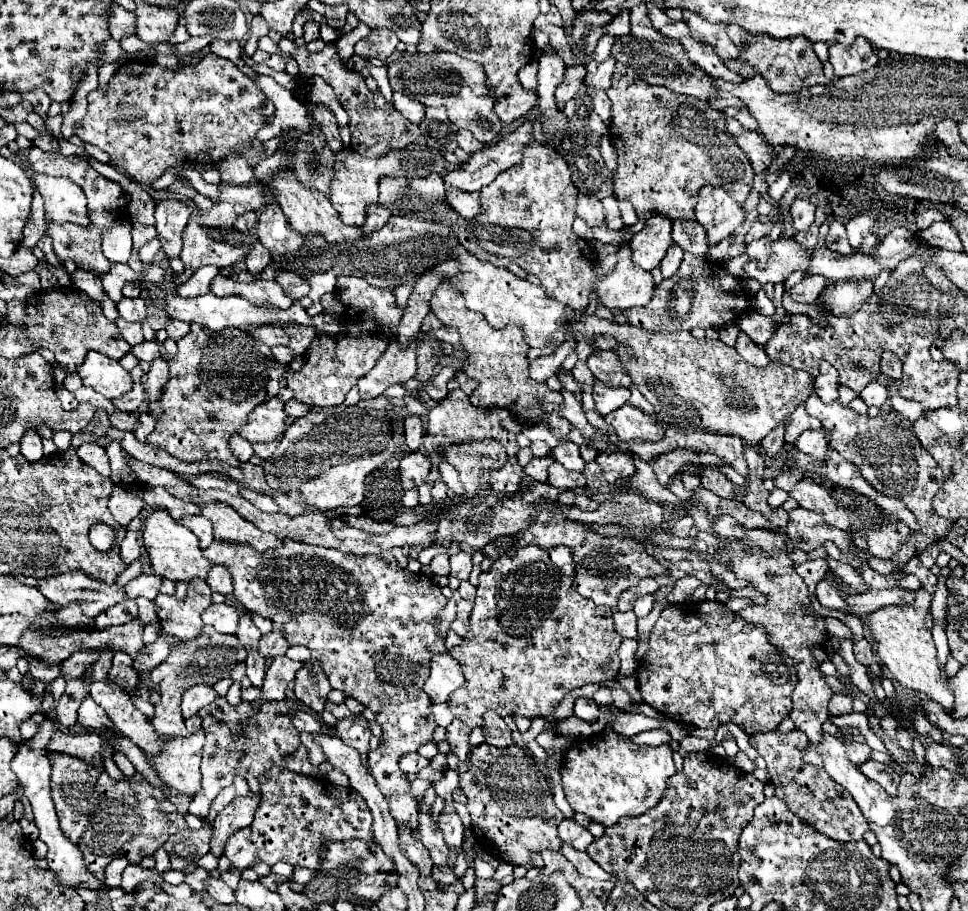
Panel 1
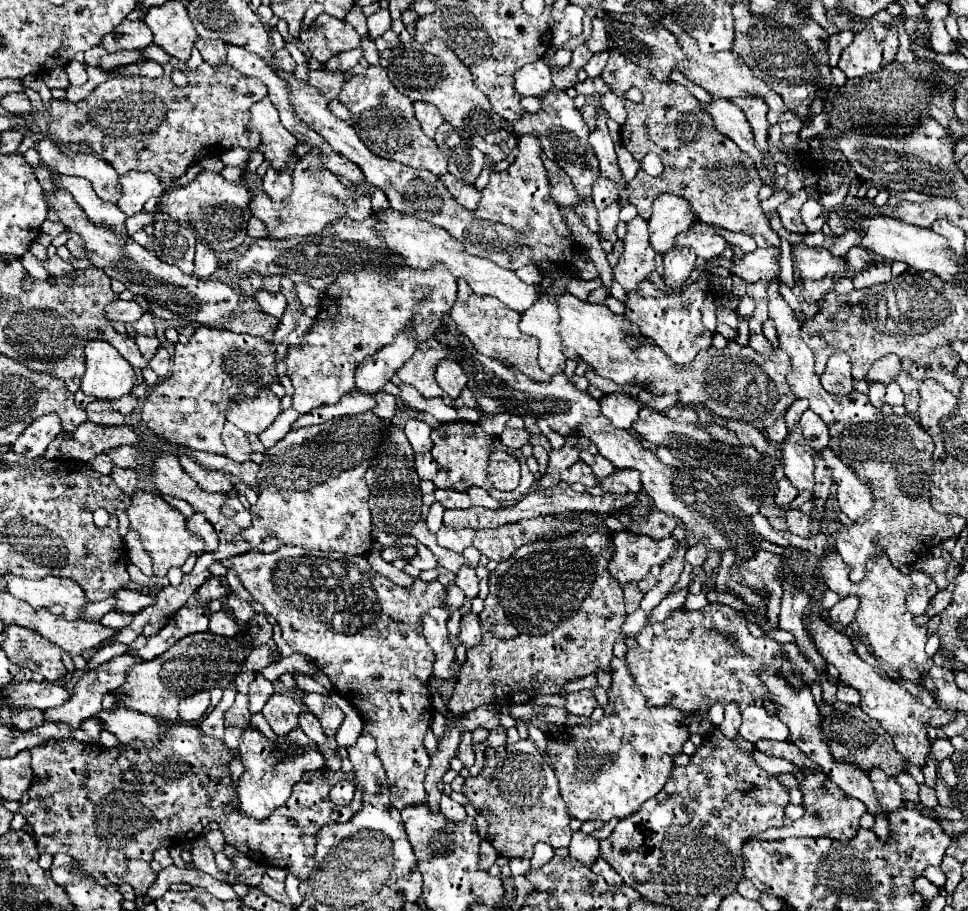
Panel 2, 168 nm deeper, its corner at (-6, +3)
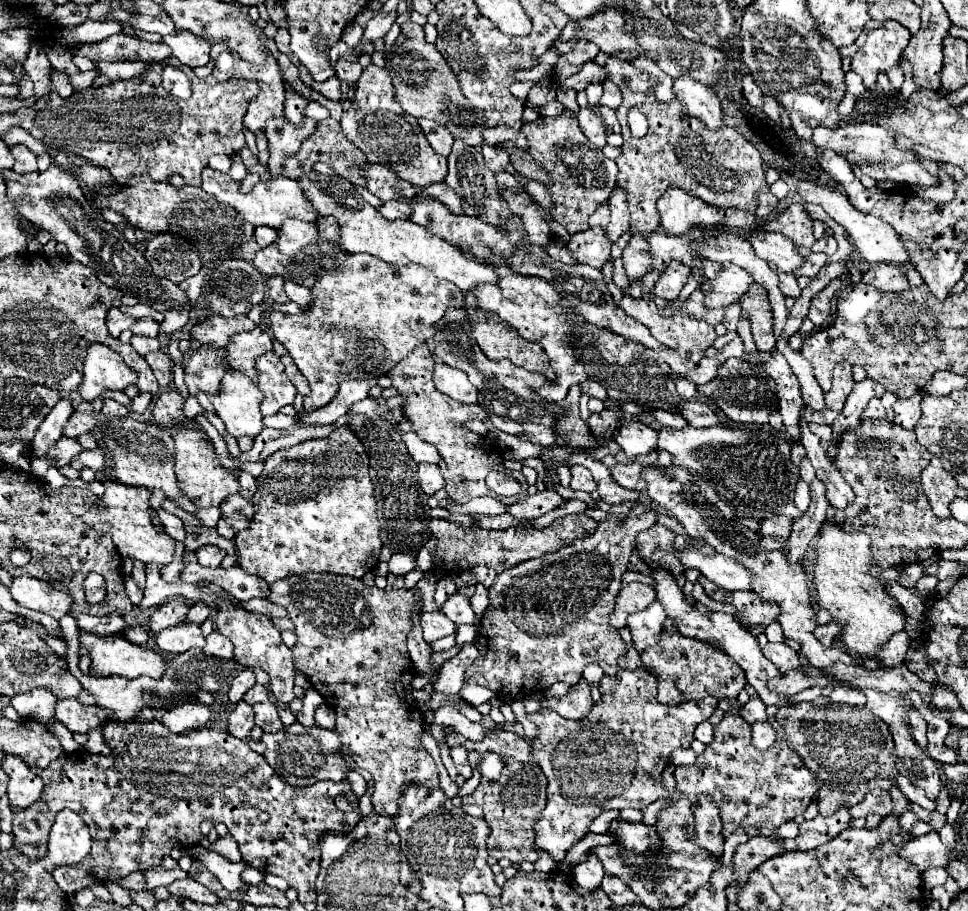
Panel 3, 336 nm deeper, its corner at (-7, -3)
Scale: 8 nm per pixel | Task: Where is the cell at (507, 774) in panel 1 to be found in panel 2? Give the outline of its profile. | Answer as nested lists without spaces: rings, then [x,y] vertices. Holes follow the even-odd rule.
[[[520,740],[516,744],[486,750],[486,766],[478,776],[466,778],[462,792],[470,798],[470,804],[488,820],[486,840],[496,848],[500,856],[532,858],[532,848],[536,842],[546,842],[554,848],[568,848],[572,836],[572,830],[568,826],[568,808],[564,806],[564,800],[558,794],[558,780],[548,758],[534,746],[532,740]]]

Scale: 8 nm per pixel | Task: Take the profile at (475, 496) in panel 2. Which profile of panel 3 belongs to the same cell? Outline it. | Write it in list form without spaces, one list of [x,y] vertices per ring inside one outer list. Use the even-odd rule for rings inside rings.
[[[543,490],[543,492],[537,492],[533,496],[527,496],[515,504],[509,506],[509,514],[513,514],[515,518],[525,518],[525,520],[531,520],[531,518],[539,518],[559,506],[563,506],[567,500],[561,498],[555,490]]]

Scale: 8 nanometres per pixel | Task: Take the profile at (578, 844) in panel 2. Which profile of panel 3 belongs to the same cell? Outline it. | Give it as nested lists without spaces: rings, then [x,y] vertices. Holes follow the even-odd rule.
[[[589,856],[587,862],[577,864],[577,866],[573,868],[573,878],[575,878],[575,882],[577,882],[581,888],[589,890],[589,892],[593,892],[593,888],[599,888],[599,886],[601,886],[603,876],[605,876],[605,872],[603,872],[603,866],[601,866],[601,862],[597,860],[597,856]]]

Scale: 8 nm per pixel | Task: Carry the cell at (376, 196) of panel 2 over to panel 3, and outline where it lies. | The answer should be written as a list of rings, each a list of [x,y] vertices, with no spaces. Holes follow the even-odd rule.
[[[388,201],[381,206],[381,208],[377,208],[379,210],[379,214],[383,214],[385,218],[389,218],[389,220],[409,220],[412,209],[410,205],[406,202],[399,201]]]

